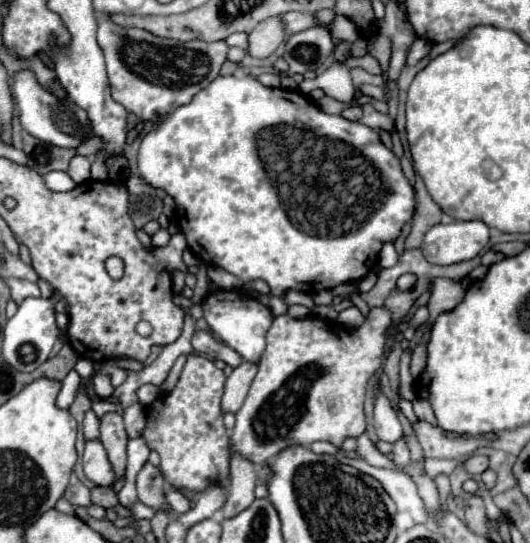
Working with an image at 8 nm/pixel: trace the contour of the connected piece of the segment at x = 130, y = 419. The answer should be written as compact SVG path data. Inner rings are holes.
M131 404L125 408L123 412L125 418L125 430L129 438L141 436L141 432L145 430L145 412L143 412L143 404Z

